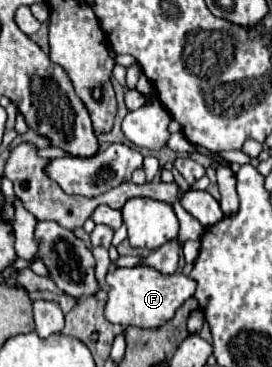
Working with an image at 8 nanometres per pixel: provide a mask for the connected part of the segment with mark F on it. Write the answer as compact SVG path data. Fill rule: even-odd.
M115 268L107 274L107 304L105 318L111 324L139 326L139 328L159 328L175 316L175 310L193 296L195 282L181 274L161 274L153 268Z

